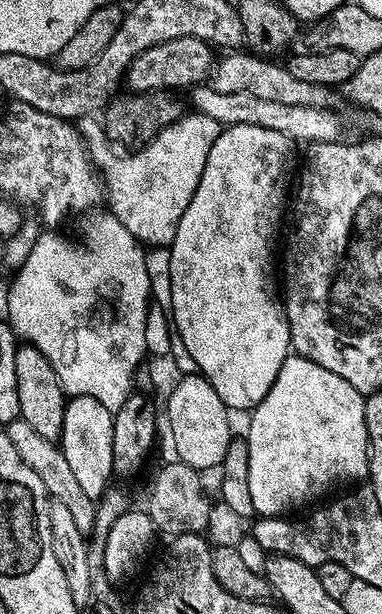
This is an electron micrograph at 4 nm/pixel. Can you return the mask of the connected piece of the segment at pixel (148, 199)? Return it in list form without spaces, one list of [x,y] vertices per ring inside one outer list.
[[[191,111],[171,125],[166,125],[142,149],[123,155],[127,157],[115,157],[114,151],[116,152],[116,150],[109,147],[107,133],[95,117],[84,117],[82,121],[78,122],[77,128],[83,141],[87,144],[87,153],[91,156],[91,162],[95,164],[99,176],[103,178],[105,201],[106,204],[111,204],[108,205],[109,212],[117,219],[121,219],[121,223],[125,223],[125,227],[129,227],[129,231],[141,243],[146,243],[151,247],[170,246],[175,237],[175,226],[179,224],[181,215],[185,215],[185,207],[189,207],[189,203],[197,191],[197,183],[201,183],[201,175],[205,171],[209,151],[212,149],[213,143],[217,143],[217,135],[221,132],[221,126],[213,119]]]

